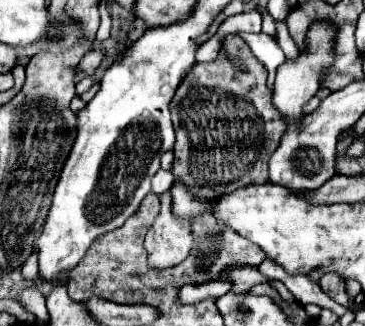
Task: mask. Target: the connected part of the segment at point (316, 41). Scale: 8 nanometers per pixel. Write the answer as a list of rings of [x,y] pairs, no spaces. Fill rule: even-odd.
[[[323,21],[323,23],[313,23],[305,41],[305,51],[301,51],[297,61],[285,61],[279,69],[277,69],[277,77],[275,77],[275,93],[273,93],[273,103],[275,107],[285,115],[287,125],[299,123],[303,117],[301,107],[317,93],[319,79],[325,73],[325,69],[329,69],[329,65],[333,63],[333,37],[337,35],[337,29]]]

